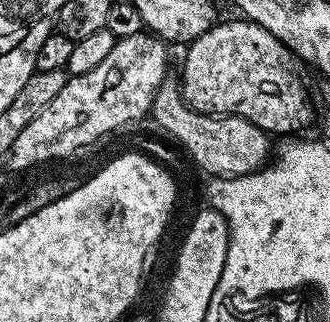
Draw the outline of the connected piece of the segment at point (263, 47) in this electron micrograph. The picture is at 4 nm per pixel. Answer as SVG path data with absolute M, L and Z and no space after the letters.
M236 16L233 22L224 22L224 20L217 21L216 25L212 26L203 34L187 43L184 54L184 82L182 81L182 93L184 101L194 110L211 112L217 116L235 116L238 118L245 118L250 120L258 128L262 128L270 136L276 134L288 134L284 136L292 136L295 130L304 130L308 125L313 125L314 122L314 102L308 99L308 90L304 87L304 82L300 79L298 71L292 67L294 63L293 55L290 53L288 47L282 45L270 32L266 32L266 28L262 28L258 24L245 20L243 17Z

